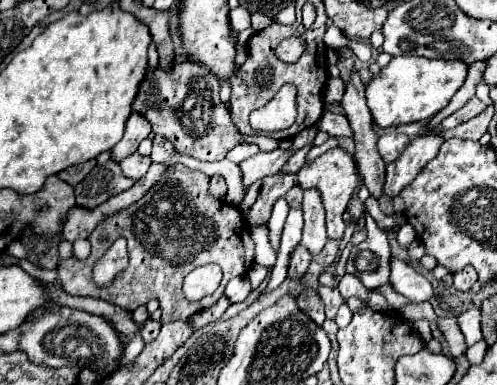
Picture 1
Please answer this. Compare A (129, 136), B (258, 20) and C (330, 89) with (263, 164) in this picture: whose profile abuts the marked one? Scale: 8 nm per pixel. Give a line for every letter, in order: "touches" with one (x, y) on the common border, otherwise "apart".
A: apart
B: apart
C: apart

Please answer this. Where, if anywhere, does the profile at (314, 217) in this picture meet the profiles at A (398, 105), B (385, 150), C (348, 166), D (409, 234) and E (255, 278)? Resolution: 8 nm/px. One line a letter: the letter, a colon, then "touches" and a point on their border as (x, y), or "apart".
A: apart
B: apart
C: touches (323, 207)
D: apart
E: apart

